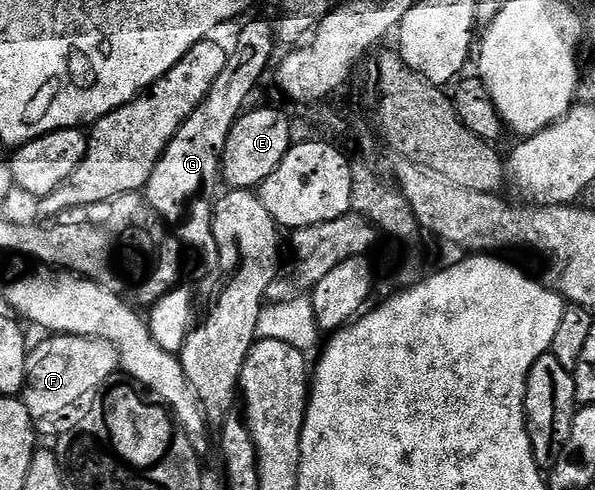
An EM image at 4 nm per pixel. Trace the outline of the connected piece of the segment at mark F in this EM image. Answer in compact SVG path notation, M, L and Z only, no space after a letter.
M56 335L30 348L27 378L21 394L31 418L37 423L59 416L120 370L119 351L113 343L85 335Z

